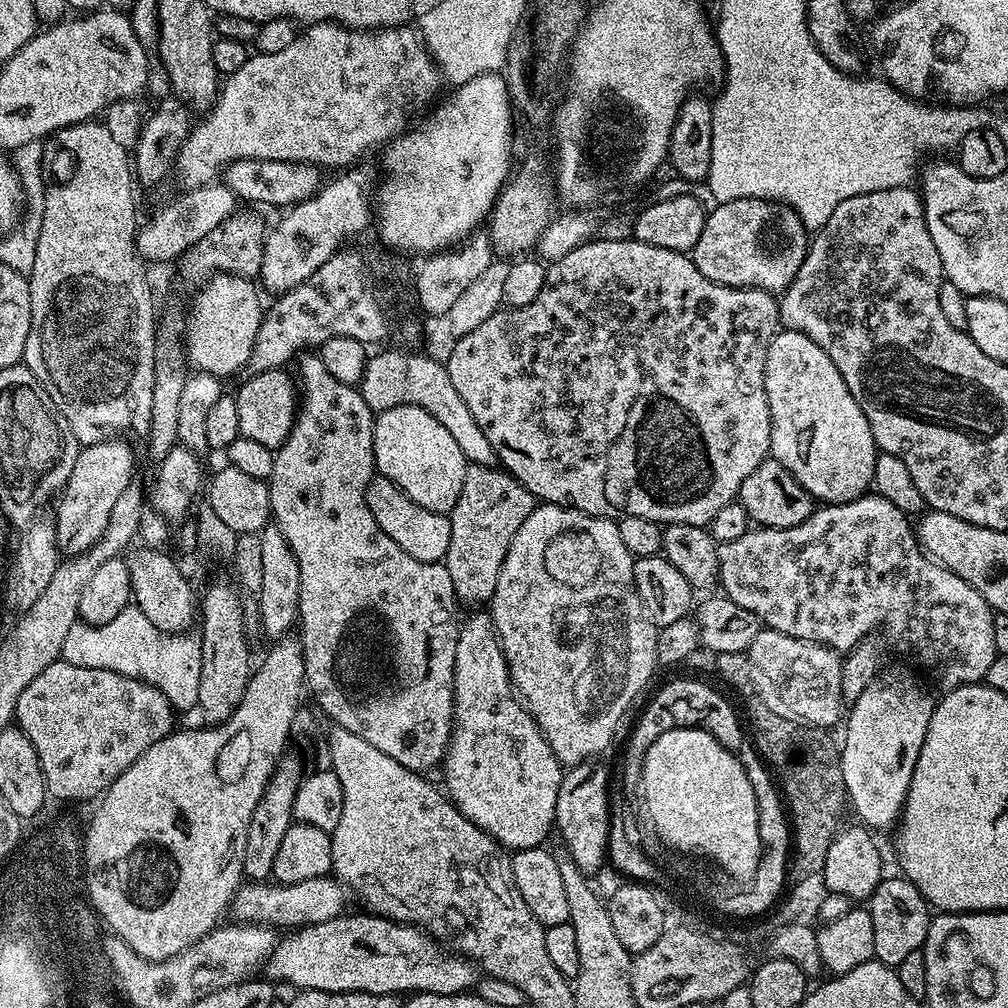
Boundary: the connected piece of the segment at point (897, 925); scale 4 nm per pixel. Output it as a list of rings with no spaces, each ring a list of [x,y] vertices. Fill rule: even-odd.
[[[902,874],[895,875],[885,875],[874,890],[874,894],[868,897],[866,907],[870,914],[870,922],[874,922],[874,959],[885,964],[887,968],[899,969],[900,964],[906,963],[915,952],[917,955],[923,949],[928,928],[932,924],[933,913],[918,886],[914,886],[914,882],[910,882]]]

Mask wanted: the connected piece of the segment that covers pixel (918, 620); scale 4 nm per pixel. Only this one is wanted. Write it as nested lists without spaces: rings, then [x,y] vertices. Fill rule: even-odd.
[[[865,494],[859,496],[856,500],[851,500],[845,504],[826,504],[817,507],[798,526],[789,528],[762,528],[753,527],[742,538],[734,538],[734,542],[726,542],[718,547],[718,584],[723,595],[728,599],[738,602],[746,610],[750,610],[760,619],[761,625],[778,630],[782,634],[790,634],[799,640],[814,640],[818,644],[824,644],[827,648],[833,648],[836,652],[847,654],[852,649],[858,647],[862,638],[879,633],[886,641],[887,647],[896,652],[901,652],[904,656],[909,656],[934,683],[940,687],[940,690],[951,690],[961,688],[967,684],[979,684],[985,679],[990,670],[990,662],[994,662],[998,655],[994,646],[994,613],[992,607],[970,586],[970,582],[962,582],[958,574],[954,574],[950,569],[944,568],[936,563],[927,552],[920,546],[920,541],[916,538],[913,525],[908,524],[909,517],[894,502],[886,502],[886,498],[875,494]]]

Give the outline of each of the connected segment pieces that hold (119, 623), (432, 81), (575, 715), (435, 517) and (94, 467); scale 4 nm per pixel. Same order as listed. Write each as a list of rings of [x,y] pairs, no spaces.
[[[129,606],[105,624],[77,622],[70,626],[66,642],[62,642],[62,659],[74,666],[94,670],[112,670],[135,680],[145,680],[162,690],[173,709],[196,708],[198,678],[202,670],[202,646],[196,634],[163,632],[142,614],[142,610]]]
[[[325,22],[309,24],[303,31],[297,35],[290,46],[279,50],[277,53],[257,51],[255,54],[249,55],[246,66],[242,66],[242,70],[234,70],[234,74],[223,81],[210,111],[205,115],[209,116],[201,124],[199,121],[188,133],[186,142],[180,147],[180,153],[176,156],[174,176],[180,179],[181,185],[179,187],[181,189],[201,188],[204,184],[213,183],[233,160],[285,160],[295,164],[314,164],[324,170],[327,170],[327,168],[347,169],[349,166],[355,165],[359,161],[356,159],[359,156],[366,155],[371,148],[383,149],[390,141],[396,139],[400,133],[408,131],[413,121],[441,95],[441,93],[439,94],[440,84],[442,85],[440,70],[436,67],[432,53],[424,45],[423,39],[415,27],[377,28],[363,32],[358,28],[345,28],[343,24]]]
[[[541,503],[530,514],[530,518],[526,518],[526,522],[518,526],[518,534],[514,534],[514,542],[510,542],[510,550],[498,574],[498,586],[490,601],[490,615],[496,627],[496,636],[500,639],[500,648],[508,663],[513,689],[540,727],[540,732],[546,738],[550,750],[554,750],[554,754],[560,759],[561,765],[583,764],[599,757],[596,756],[599,752],[604,752],[611,746],[612,739],[616,736],[616,727],[619,726],[620,719],[627,714],[628,707],[635,702],[636,695],[651,682],[652,675],[658,671],[658,629],[638,598],[638,590],[634,584],[634,558],[622,543],[617,521],[607,516],[591,516],[579,512],[577,508]]]
[[[375,475],[366,490],[366,506],[370,506],[370,514],[374,514],[374,522],[382,526],[382,531],[410,558],[418,558],[418,562],[430,562],[439,564],[443,561],[446,550],[450,546],[450,519],[443,512],[426,510],[426,506],[418,506],[403,492],[398,485],[390,478],[382,475]]]
[[[113,438],[103,440],[101,444],[85,444],[81,447],[74,470],[70,470],[70,478],[59,493],[60,506],[54,517],[56,546],[65,557],[90,550],[90,546],[102,538],[102,530],[106,530],[106,522],[110,522],[110,514],[122,490],[134,483],[132,448],[124,442],[123,439]]]

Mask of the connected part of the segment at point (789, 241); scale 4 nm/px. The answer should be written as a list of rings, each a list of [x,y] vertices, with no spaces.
[[[738,198],[726,200],[715,205],[716,209],[708,212],[706,222],[702,226],[702,234],[698,234],[698,242],[691,250],[692,261],[710,278],[710,282],[718,282],[731,288],[764,288],[773,294],[783,293],[791,286],[798,270],[808,252],[810,243],[809,229],[801,223],[793,208],[779,202],[769,202],[758,198]]]

